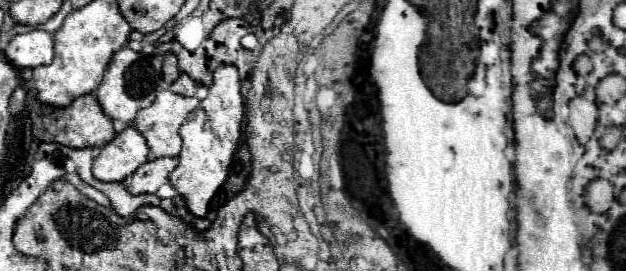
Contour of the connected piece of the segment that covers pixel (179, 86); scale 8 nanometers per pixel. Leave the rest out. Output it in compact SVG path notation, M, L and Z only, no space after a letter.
M181 73L179 79L169 87L173 93L179 93L179 95L185 95L185 97L193 97L195 95L195 83L185 75Z

